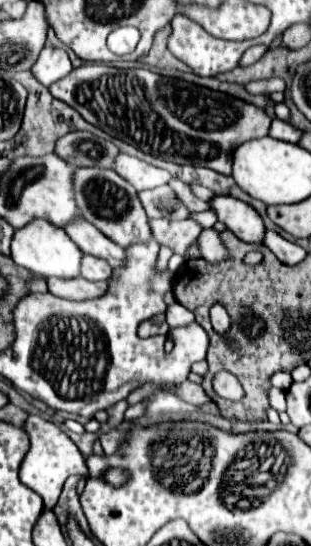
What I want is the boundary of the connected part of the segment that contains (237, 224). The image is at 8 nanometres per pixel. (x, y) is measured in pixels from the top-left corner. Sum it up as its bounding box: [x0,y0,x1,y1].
[209,195,265,243]

